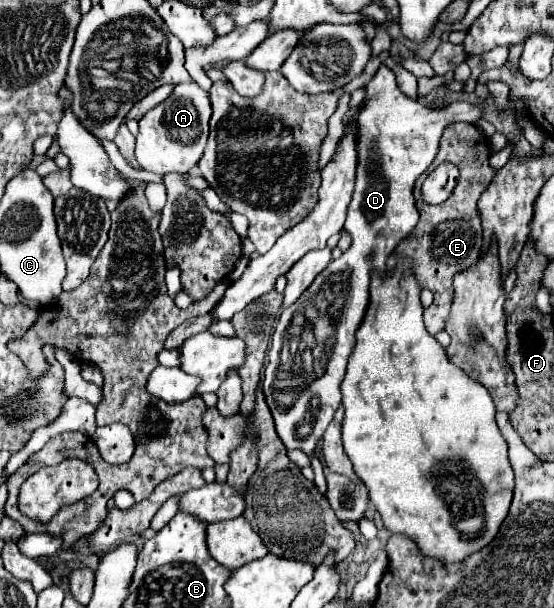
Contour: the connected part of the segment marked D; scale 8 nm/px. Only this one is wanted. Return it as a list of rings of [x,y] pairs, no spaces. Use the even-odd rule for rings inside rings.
[[[381,66],[377,74],[371,78],[369,84],[365,84],[367,96],[365,106],[361,114],[357,116],[359,122],[359,134],[357,134],[357,152],[359,152],[359,164],[357,164],[357,184],[353,192],[353,200],[347,210],[345,220],[345,232],[353,238],[351,248],[339,258],[333,260],[315,280],[313,284],[301,294],[301,298],[285,308],[279,316],[279,322],[275,324],[273,332],[273,346],[267,352],[267,366],[263,374],[263,394],[271,408],[271,414],[275,418],[277,434],[283,440],[287,450],[299,448],[305,454],[313,454],[317,440],[323,436],[325,428],[329,426],[335,410],[341,404],[341,392],[339,384],[345,378],[347,360],[349,354],[355,348],[355,332],[361,326],[361,320],[365,316],[365,310],[369,306],[369,284],[373,272],[379,276],[385,276],[385,260],[389,254],[397,248],[397,244],[411,234],[419,220],[419,212],[415,208],[413,198],[413,184],[415,180],[431,166],[433,158],[437,156],[439,142],[443,128],[453,122],[471,122],[483,118],[483,104],[481,102],[451,102],[449,106],[441,110],[427,110],[421,102],[405,96],[395,82],[395,74]]]

